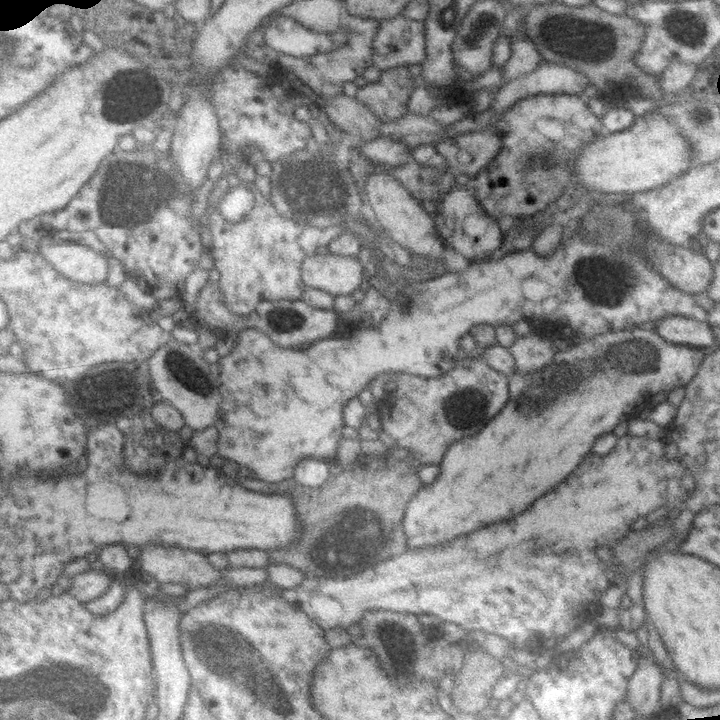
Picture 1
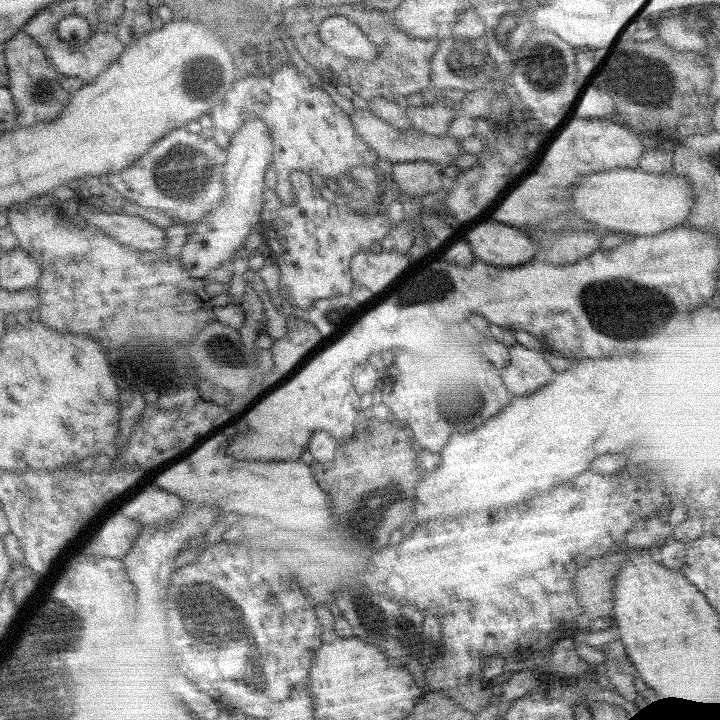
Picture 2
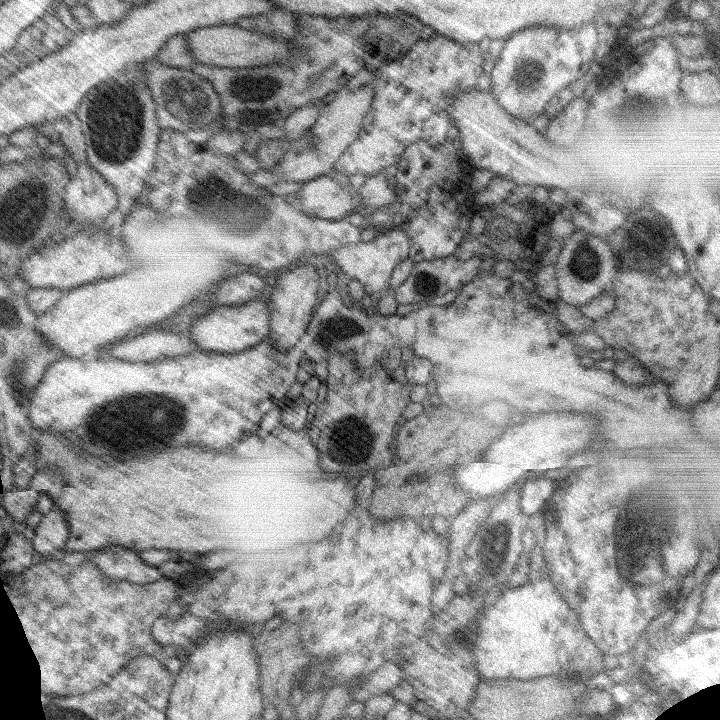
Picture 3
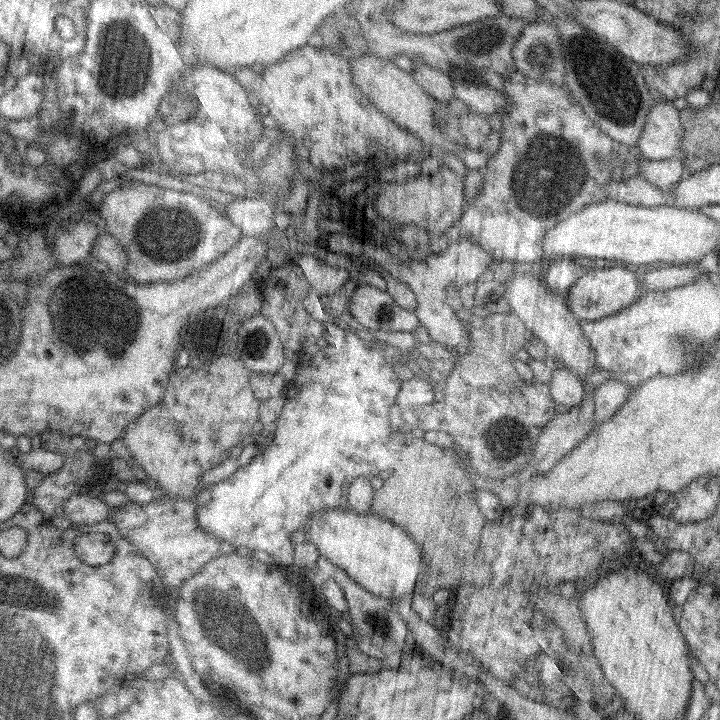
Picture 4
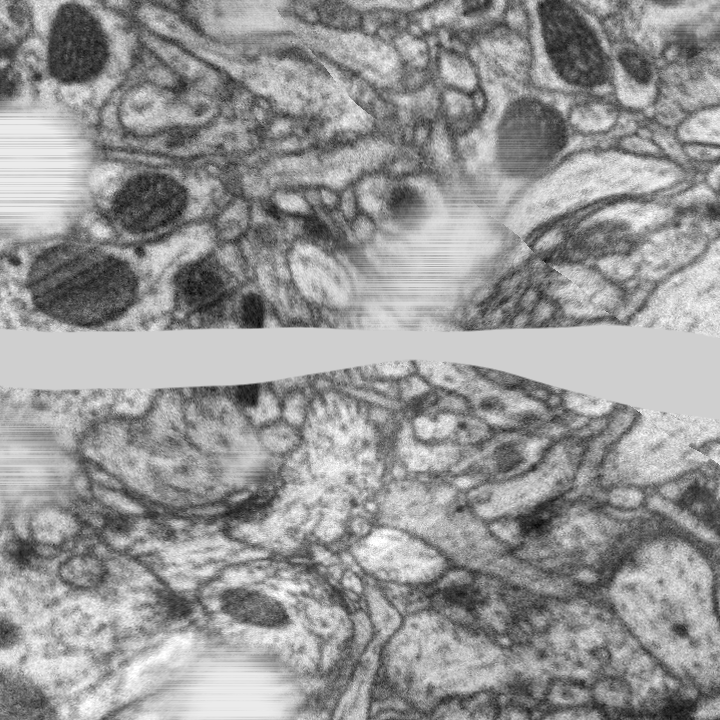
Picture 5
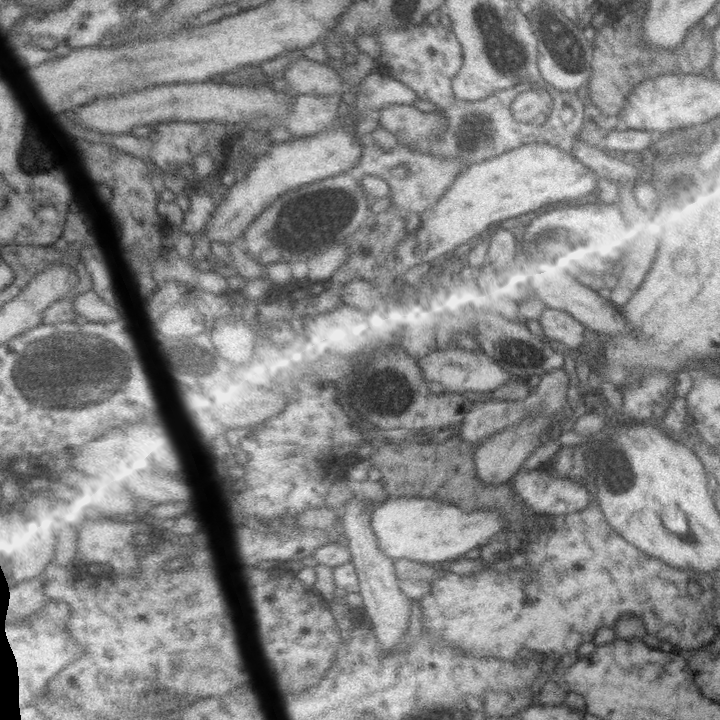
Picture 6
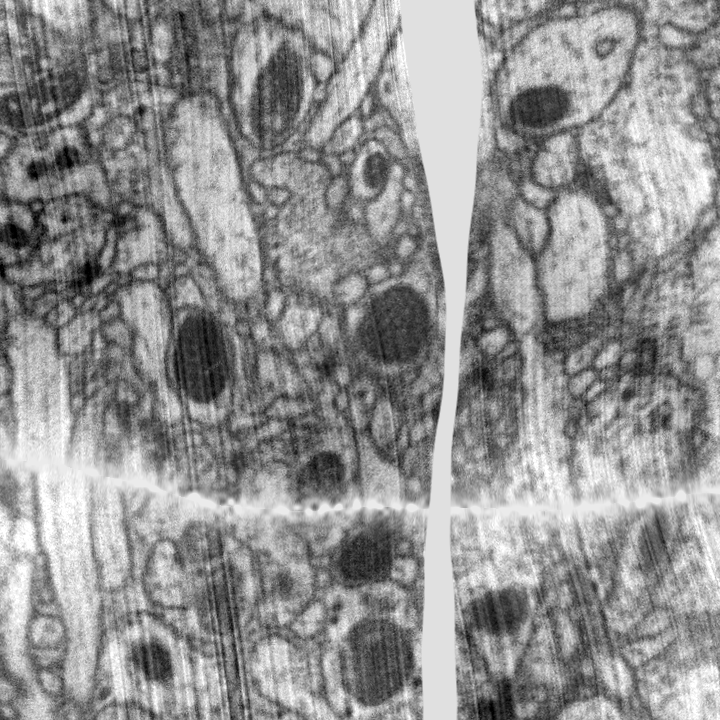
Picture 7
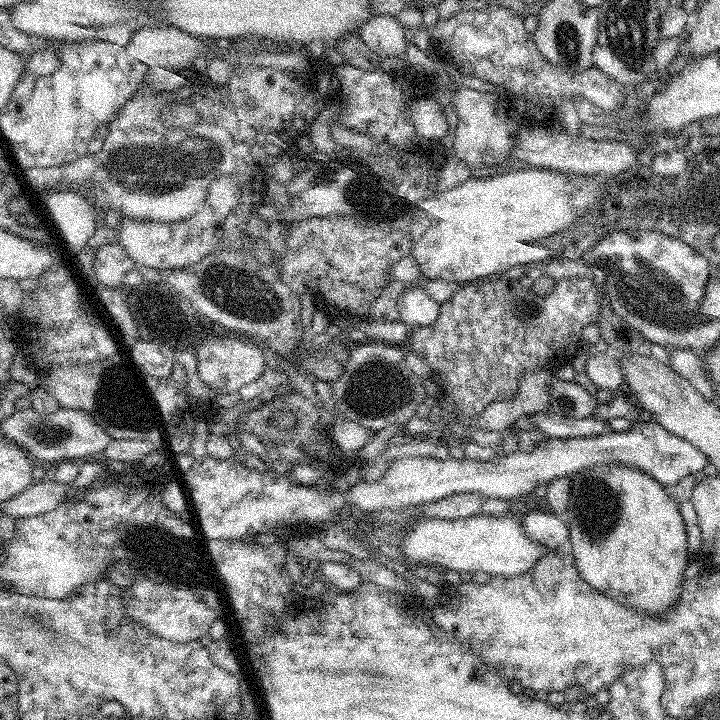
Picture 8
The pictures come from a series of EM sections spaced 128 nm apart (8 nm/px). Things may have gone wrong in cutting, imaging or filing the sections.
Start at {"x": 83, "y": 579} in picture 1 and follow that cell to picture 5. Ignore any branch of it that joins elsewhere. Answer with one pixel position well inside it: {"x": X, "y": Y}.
{"x": 52, "y": 526}

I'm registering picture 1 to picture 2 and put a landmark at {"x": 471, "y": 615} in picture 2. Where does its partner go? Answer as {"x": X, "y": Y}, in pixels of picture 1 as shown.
{"x": 488, "y": 610}

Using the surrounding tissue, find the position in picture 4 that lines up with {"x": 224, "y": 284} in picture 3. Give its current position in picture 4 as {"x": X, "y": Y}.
{"x": 580, "y": 252}

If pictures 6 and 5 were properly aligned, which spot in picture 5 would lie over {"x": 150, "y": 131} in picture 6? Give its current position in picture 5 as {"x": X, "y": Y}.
{"x": 269, "y": 65}

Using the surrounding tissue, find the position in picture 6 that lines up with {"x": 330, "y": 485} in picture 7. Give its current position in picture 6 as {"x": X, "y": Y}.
{"x": 193, "y": 366}

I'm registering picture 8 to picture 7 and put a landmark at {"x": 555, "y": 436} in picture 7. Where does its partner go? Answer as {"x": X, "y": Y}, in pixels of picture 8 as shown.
{"x": 253, "y": 523}

